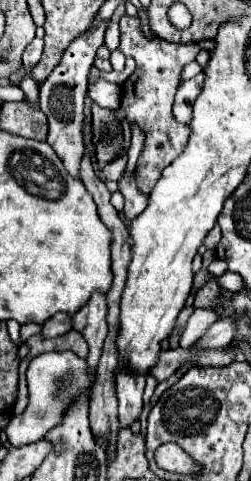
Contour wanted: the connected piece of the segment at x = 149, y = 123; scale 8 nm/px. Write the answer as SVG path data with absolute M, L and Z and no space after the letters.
M123 16L119 26L121 26L119 50L125 56L131 56L137 66L133 74L121 84L121 108L115 110L115 116L119 124L123 124L125 120L129 126L139 126L145 134L145 144L143 144L143 150L139 154L137 168L135 168L135 180L137 180L139 192L147 196L151 188L155 186L161 170L167 164L171 164L173 156L177 156L187 144L189 126L173 118L171 106L173 106L175 92L179 84L183 82L181 72L185 64L195 60L199 52L199 44L195 42L193 44L173 44L163 38L147 38L143 30L139 28L137 18L131 18L131 16Z

